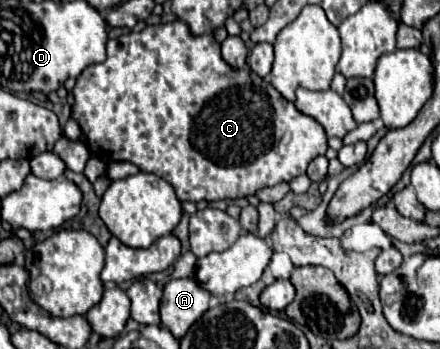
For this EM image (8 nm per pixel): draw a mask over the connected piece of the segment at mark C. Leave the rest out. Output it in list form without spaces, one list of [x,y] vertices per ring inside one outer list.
[[[170,22],[170,24],[156,24],[156,26],[146,26],[142,32],[128,32],[122,34],[114,40],[108,40],[106,44],[106,60],[94,66],[88,66],[78,78],[76,78],[76,86],[72,90],[74,94],[74,106],[72,106],[72,118],[80,124],[82,134],[86,138],[88,148],[96,154],[96,158],[100,158],[102,162],[114,162],[114,160],[126,160],[136,164],[140,170],[144,172],[152,172],[160,178],[164,178],[166,182],[170,182],[176,190],[178,200],[192,200],[192,202],[200,202],[200,200],[234,200],[234,198],[242,198],[248,194],[254,194],[256,190],[264,188],[264,186],[274,186],[278,182],[290,182],[296,176],[304,174],[308,164],[316,158],[316,156],[324,156],[328,150],[328,136],[324,132],[324,128],[314,122],[314,118],[302,114],[296,110],[296,106],[282,98],[282,94],[278,94],[278,90],[256,78],[252,74],[252,70],[244,68],[244,70],[234,70],[230,68],[222,56],[220,56],[220,46],[214,42],[212,34],[204,34],[202,38],[194,38],[194,34],[190,34],[188,26],[184,22]]]

